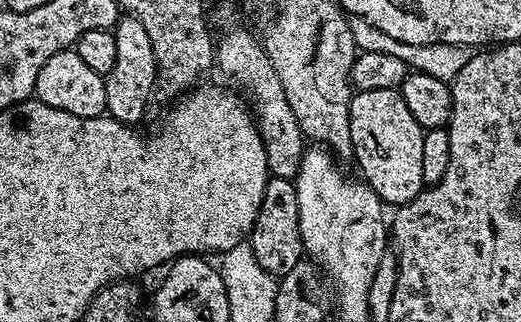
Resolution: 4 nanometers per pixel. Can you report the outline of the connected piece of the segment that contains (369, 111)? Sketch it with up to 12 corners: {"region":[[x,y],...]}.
{"region":[[401,92],[350,98],[350,148],[387,206],[424,186],[424,130]]}

